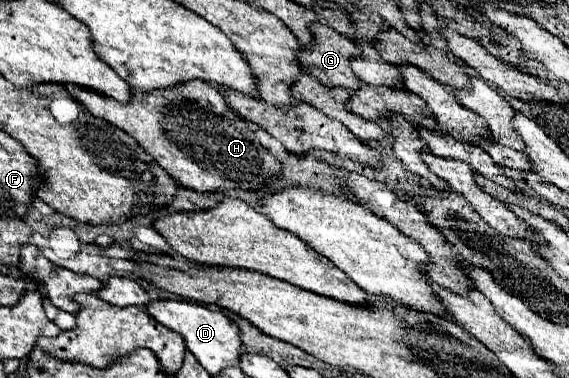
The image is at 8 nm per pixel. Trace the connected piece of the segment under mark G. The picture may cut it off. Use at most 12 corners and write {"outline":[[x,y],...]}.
{"outline":[[321,22],[315,46],[301,54],[307,72],[327,88],[359,90],[353,40]]}

